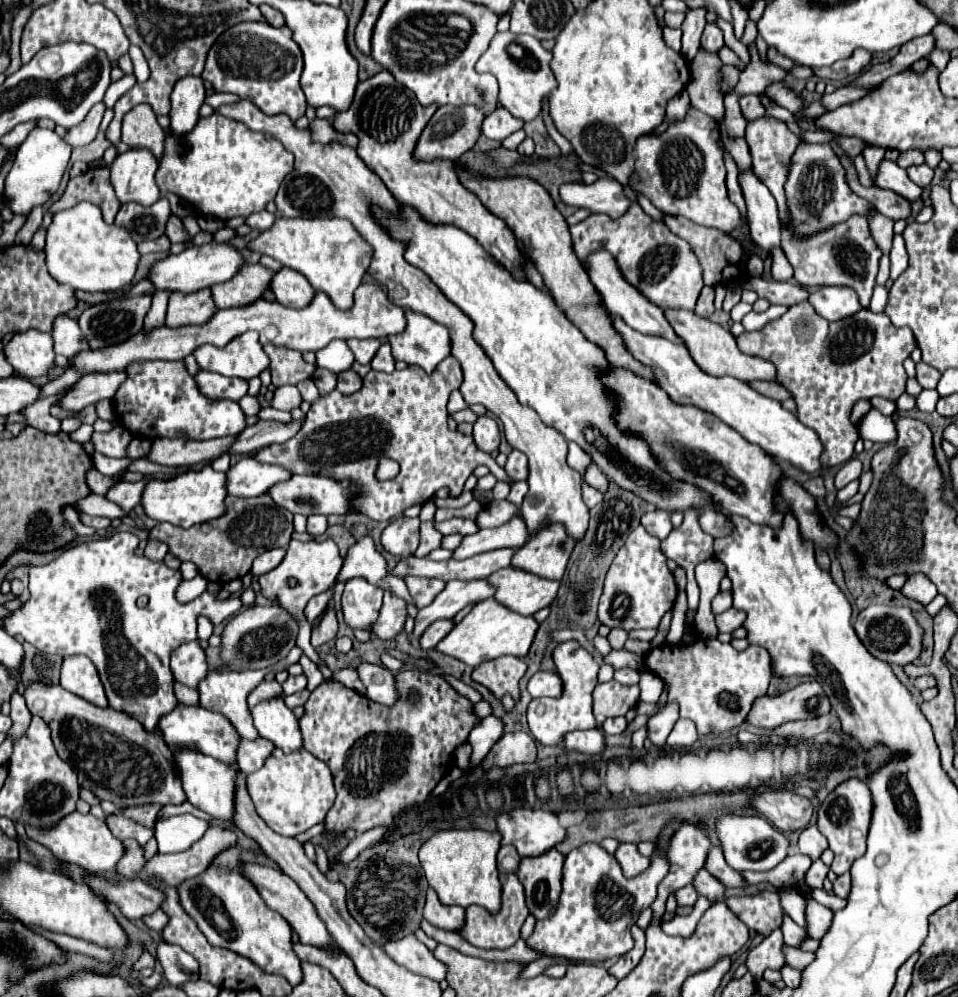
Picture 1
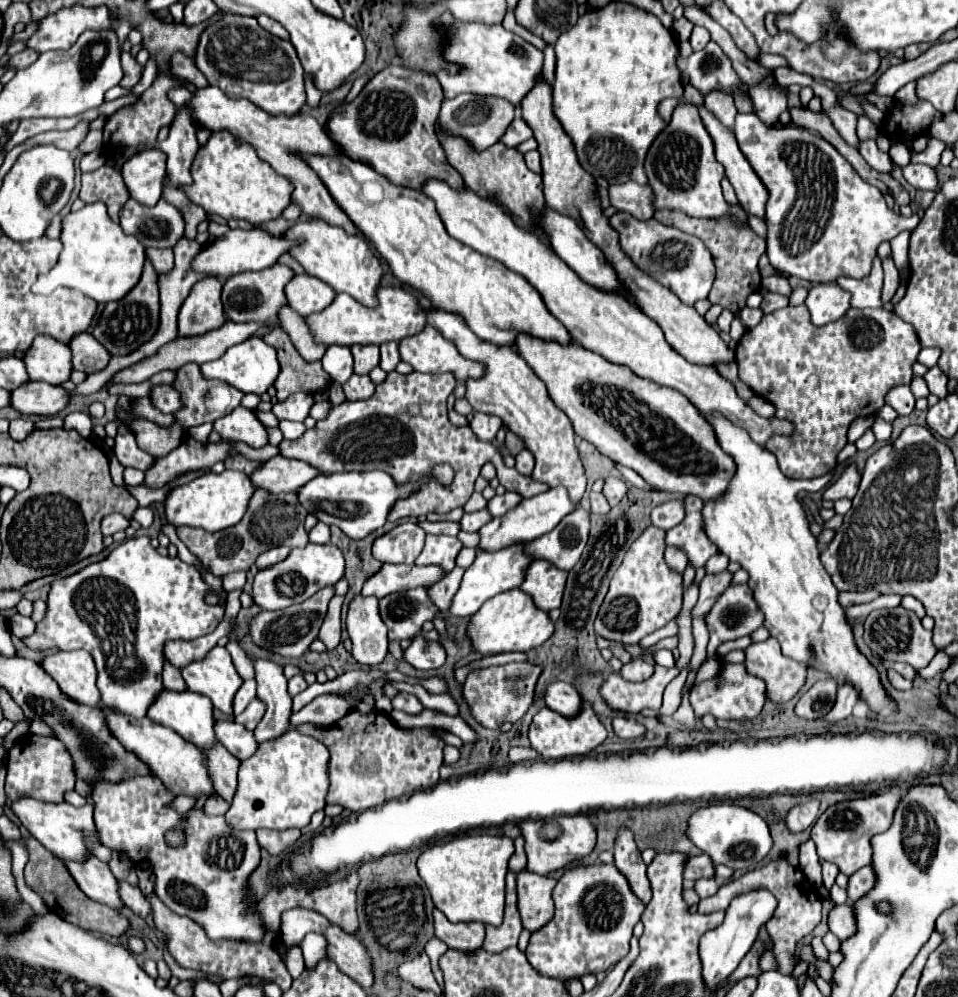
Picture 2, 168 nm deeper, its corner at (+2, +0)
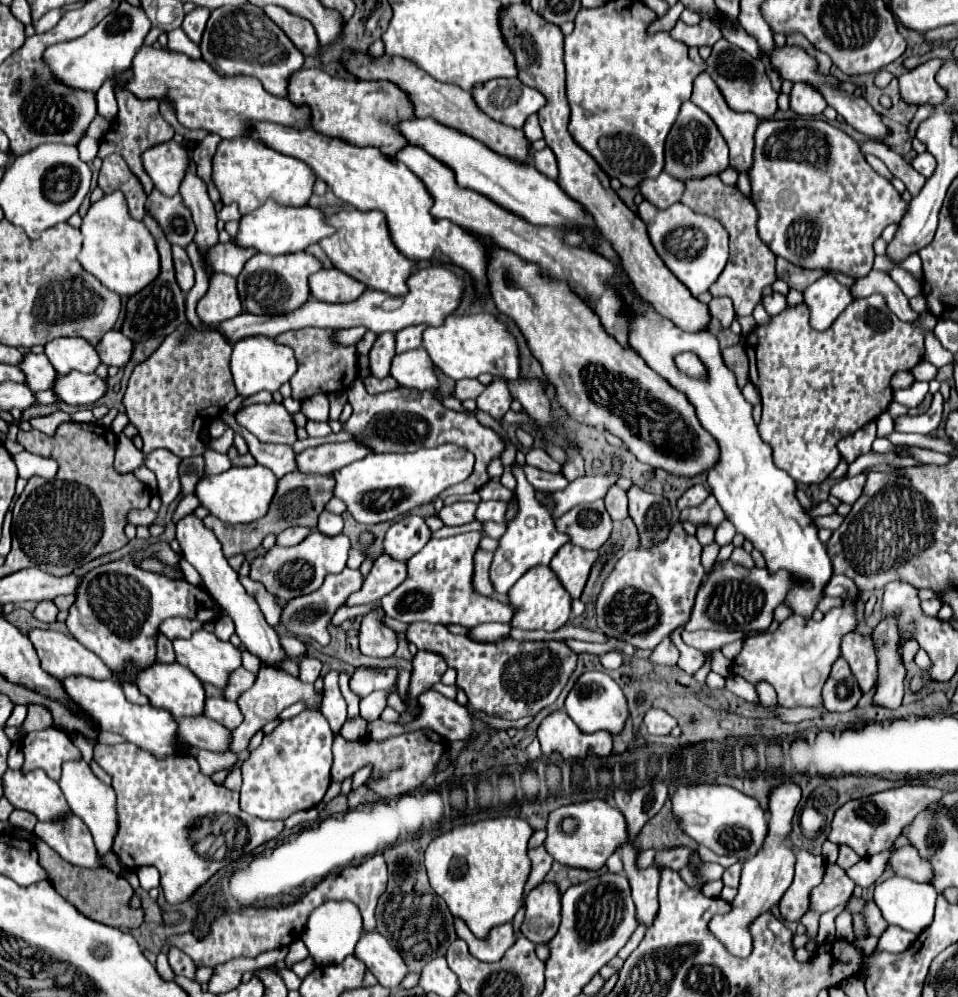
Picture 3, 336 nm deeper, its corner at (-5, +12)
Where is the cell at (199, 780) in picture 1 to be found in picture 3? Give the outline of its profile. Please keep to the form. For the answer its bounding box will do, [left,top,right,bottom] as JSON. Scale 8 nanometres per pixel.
[62,675,176,757]

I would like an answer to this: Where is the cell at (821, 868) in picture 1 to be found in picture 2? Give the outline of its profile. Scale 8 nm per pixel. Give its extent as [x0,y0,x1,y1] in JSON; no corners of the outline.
[823,863,837,889]

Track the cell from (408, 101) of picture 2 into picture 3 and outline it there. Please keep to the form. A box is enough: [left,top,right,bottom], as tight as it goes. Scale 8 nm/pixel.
[288,69,414,157]

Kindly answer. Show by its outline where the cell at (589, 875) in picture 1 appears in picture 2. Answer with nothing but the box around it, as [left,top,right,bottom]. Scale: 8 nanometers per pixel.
[525,863,645,981]

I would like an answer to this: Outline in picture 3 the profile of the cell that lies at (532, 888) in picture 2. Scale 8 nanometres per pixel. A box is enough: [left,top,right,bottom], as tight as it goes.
[522,883,560,945]

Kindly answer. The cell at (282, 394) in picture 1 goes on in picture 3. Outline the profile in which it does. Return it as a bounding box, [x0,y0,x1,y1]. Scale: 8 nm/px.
[302,393,330,421]

